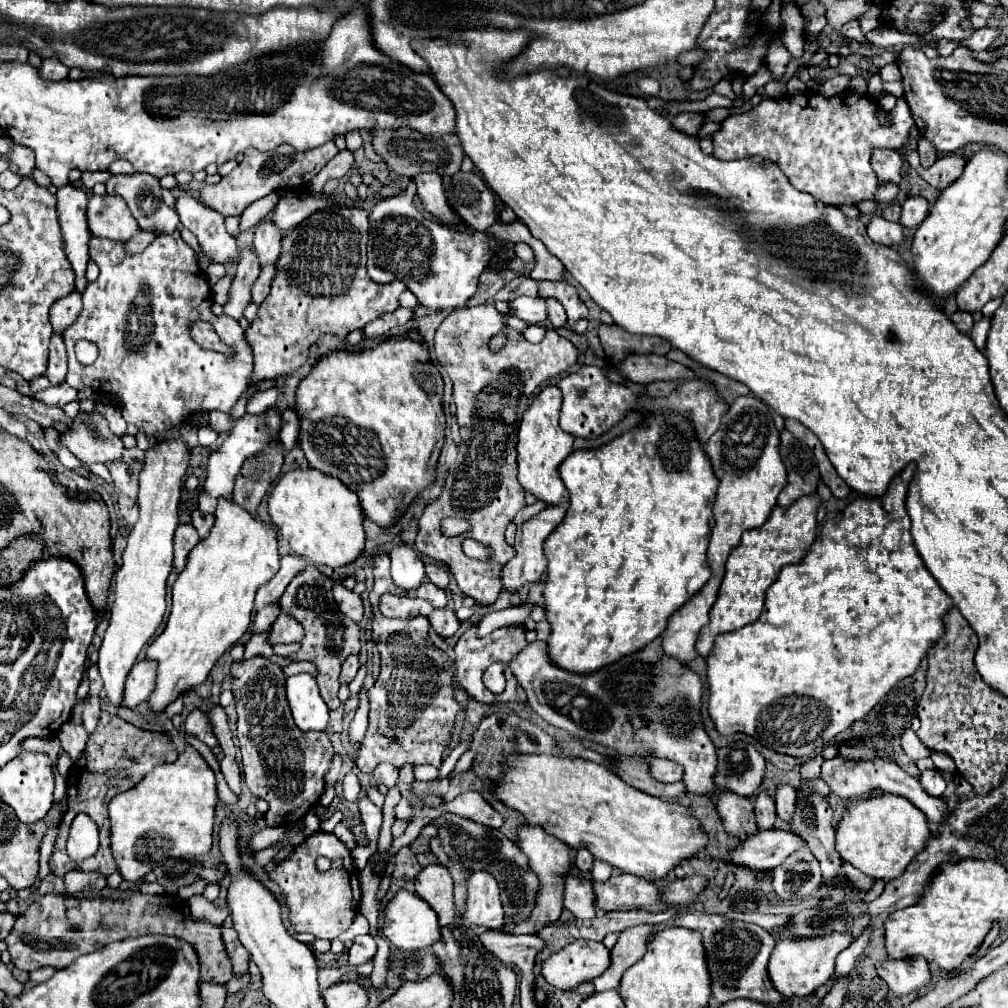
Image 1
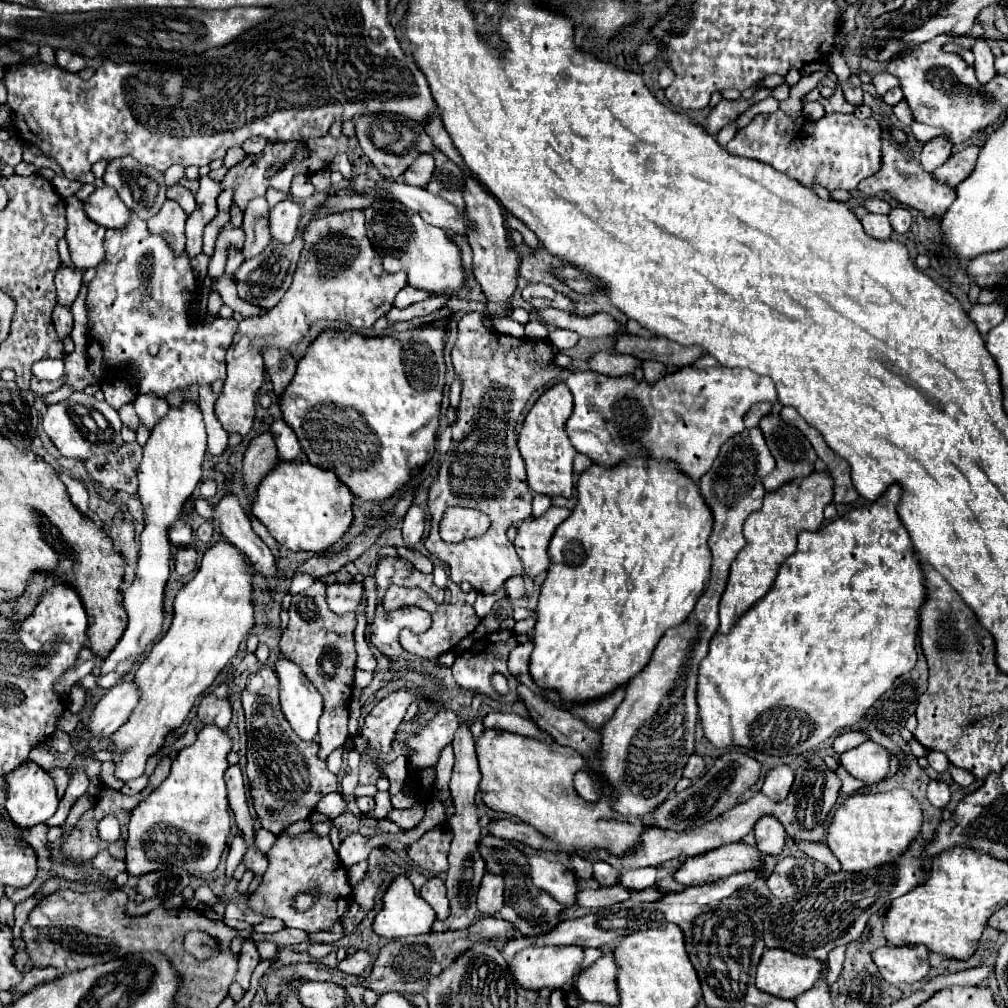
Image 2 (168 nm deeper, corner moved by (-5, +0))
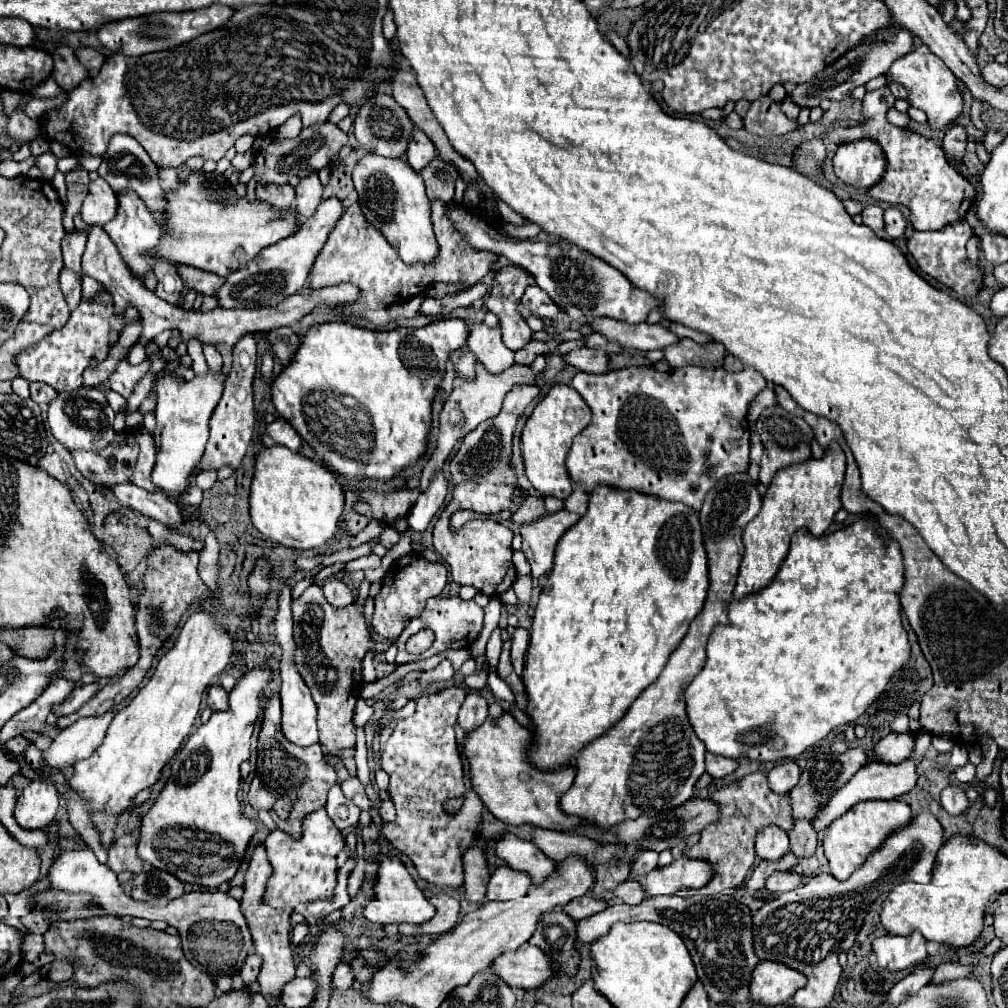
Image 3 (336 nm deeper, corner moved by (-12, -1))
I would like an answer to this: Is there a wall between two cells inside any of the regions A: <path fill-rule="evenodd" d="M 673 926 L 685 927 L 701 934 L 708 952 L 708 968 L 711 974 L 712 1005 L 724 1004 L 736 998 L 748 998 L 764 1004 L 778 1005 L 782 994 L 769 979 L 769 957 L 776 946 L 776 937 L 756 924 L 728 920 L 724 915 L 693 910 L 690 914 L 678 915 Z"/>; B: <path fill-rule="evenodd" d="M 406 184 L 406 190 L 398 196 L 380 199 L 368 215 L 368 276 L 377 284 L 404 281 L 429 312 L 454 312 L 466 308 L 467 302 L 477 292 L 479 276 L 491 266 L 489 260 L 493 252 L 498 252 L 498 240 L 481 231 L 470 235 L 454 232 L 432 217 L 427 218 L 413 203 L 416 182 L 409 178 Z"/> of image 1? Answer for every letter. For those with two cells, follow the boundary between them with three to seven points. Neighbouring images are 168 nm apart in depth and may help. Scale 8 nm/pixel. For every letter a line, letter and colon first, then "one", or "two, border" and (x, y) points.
A: one
B: one

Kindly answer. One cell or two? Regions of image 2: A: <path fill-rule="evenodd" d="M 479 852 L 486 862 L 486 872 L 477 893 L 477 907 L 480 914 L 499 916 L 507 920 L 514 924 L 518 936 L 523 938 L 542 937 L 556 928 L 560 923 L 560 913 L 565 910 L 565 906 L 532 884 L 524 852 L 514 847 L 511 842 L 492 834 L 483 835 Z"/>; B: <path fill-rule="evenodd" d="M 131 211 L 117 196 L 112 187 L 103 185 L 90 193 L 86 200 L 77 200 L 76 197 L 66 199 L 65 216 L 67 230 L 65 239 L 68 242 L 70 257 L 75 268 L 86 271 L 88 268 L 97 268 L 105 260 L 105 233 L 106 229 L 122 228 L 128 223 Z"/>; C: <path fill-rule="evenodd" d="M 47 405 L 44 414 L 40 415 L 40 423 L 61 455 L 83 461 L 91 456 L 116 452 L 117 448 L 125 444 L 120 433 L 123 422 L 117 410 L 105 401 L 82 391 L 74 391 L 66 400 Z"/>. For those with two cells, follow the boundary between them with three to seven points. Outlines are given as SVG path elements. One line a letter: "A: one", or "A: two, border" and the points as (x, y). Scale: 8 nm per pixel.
A: two, border (486, 871), (499, 874), (504, 880), (504, 900), (498, 915)
B: two, border (83, 201), (84, 214), (89, 219), (107, 228)
C: one

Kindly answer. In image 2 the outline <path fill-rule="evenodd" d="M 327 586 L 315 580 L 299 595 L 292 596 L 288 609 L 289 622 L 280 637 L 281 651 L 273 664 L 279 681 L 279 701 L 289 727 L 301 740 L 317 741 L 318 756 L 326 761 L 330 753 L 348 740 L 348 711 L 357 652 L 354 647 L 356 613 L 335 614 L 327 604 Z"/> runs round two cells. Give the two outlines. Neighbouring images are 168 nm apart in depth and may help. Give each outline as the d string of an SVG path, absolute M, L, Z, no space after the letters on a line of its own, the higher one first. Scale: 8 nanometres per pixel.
M315 580L309 588L299 595L292 596L288 609L289 622L280 637L281 655L294 661L304 676L316 687L323 699L323 711L318 720L317 747L318 756L326 761L330 753L341 748L348 740L348 711L352 689L354 688L354 671L357 652L354 647L354 630L356 613L335 614L327 604L327 586Z
M278 654L273 672L279 681L279 701L289 727L301 740L315 741L323 699L294 661Z

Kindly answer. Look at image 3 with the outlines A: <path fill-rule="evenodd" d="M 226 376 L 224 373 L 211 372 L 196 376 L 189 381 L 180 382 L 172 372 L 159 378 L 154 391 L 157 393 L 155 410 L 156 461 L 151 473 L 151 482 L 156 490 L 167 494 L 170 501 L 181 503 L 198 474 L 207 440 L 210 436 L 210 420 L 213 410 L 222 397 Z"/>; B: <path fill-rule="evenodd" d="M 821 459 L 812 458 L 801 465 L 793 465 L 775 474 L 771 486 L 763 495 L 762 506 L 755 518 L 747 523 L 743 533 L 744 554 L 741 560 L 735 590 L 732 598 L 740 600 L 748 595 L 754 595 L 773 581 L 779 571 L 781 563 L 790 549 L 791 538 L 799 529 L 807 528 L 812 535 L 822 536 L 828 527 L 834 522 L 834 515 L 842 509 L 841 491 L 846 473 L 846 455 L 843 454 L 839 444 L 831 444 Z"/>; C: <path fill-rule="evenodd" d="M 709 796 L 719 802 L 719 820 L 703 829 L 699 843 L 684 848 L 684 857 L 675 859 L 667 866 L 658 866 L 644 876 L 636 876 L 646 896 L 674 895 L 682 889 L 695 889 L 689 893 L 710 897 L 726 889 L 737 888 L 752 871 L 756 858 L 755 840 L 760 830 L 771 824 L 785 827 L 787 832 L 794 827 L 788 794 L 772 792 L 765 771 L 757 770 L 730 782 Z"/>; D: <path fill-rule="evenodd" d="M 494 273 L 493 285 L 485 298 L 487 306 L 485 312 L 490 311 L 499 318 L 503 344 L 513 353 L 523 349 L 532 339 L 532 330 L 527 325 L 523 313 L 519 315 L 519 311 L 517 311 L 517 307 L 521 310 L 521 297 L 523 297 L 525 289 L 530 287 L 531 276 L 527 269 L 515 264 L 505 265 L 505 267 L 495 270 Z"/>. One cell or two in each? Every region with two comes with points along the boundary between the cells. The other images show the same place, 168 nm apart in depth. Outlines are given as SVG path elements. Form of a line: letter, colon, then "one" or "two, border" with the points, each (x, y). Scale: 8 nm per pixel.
A: one
B: one
C: two, border (685, 856), (706, 859), (712, 865), (713, 874), (711, 878), (702, 887), (695, 890)
D: one

